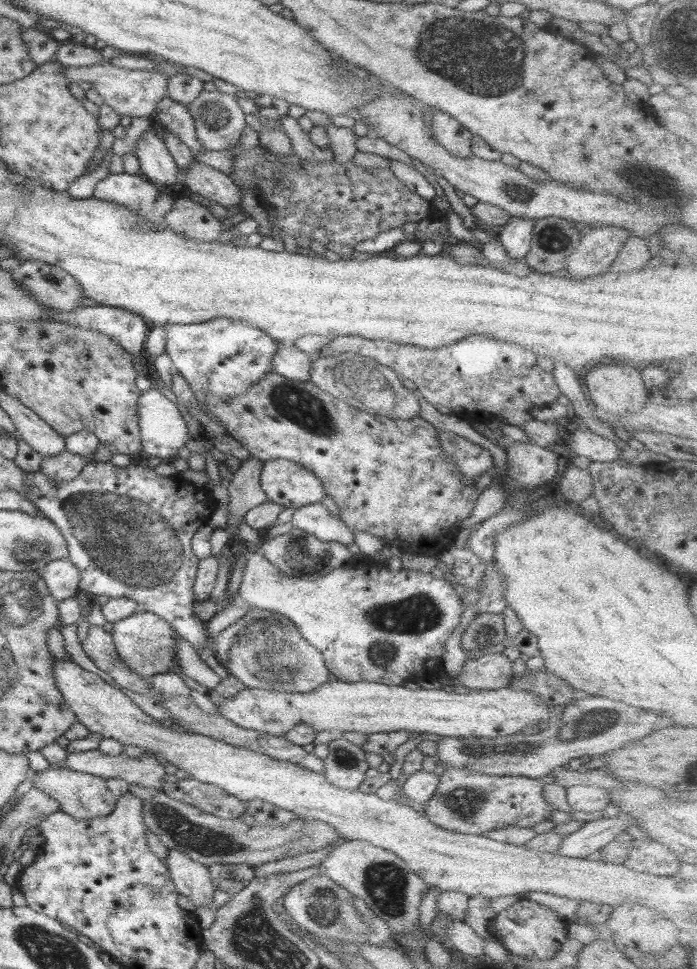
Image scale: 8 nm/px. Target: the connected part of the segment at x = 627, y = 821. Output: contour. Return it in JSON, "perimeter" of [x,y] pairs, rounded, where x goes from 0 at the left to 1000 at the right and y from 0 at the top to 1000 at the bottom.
{"perimeter":[[[890,838],[885,842],[838,848],[835,854],[808,865],[803,875],[795,880],[821,885],[851,884],[855,877],[878,869],[890,859],[901,853],[912,853],[910,840]]]}

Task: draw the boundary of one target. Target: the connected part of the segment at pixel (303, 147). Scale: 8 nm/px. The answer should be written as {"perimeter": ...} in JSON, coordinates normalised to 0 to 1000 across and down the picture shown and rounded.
{"perimeter":[[[415,119],[400,122],[406,135],[413,139],[420,151],[420,157],[433,165],[446,168],[461,168],[479,165],[478,157],[473,154],[456,153],[442,140],[442,137],[430,131],[428,123]]]}

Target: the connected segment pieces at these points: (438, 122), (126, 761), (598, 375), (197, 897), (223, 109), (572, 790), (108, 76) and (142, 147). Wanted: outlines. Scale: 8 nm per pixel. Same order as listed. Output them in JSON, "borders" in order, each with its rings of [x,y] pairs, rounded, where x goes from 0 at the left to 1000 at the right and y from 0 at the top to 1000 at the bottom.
{"borders":[[[[621,112],[618,128],[624,143],[650,162],[667,164],[677,161],[676,140],[679,137],[666,132],[650,120]]],[[[141,773],[121,776],[98,776],[99,794],[154,803],[171,803],[187,809],[232,815],[240,796],[218,778],[202,781],[166,780],[143,777]]],[[[898,374],[892,376],[864,376],[848,380],[838,387],[841,397],[836,399],[838,404],[848,411],[848,417],[861,420],[864,423],[878,427],[895,427],[895,425],[917,424],[924,415],[930,413],[924,394],[918,390],[918,384],[907,378],[901,378]]],[[[245,875],[237,891],[257,923],[271,927],[280,937],[300,935],[310,938],[304,933],[308,914],[301,906],[300,895]]],[[[290,93],[278,105],[267,108],[278,125],[281,142],[293,154],[327,155],[343,149],[344,138],[354,127],[350,124],[352,118],[344,112],[340,103],[339,98],[329,98],[314,93]]],[[[824,810],[812,814],[812,822],[819,836],[838,839],[861,839],[872,832],[868,814],[846,810]]],[[[152,64],[138,68],[90,67],[88,75],[100,85],[129,85],[149,101],[149,105],[176,120],[212,122],[230,103],[240,99],[241,80],[232,73],[184,72]]],[[[212,134],[198,141],[192,158],[205,183],[218,190],[244,194],[255,188],[257,173],[237,146],[227,142],[222,135]]]]}

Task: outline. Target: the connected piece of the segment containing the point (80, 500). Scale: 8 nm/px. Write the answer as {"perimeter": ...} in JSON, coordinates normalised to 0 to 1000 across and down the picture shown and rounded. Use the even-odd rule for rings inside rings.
{"perimeter":[[[132,475],[126,477],[123,481],[118,484],[118,487],[108,494],[96,496],[79,496],[77,494],[70,494],[60,486],[37,487],[42,497],[46,502],[39,504],[33,510],[36,513],[49,519],[49,522],[65,533],[70,535],[79,545],[83,546],[95,556],[96,567],[99,570],[98,577],[103,582],[112,585],[115,591],[115,609],[122,611],[129,616],[136,618],[141,615],[156,615],[156,617],[185,617],[197,621],[201,626],[212,632],[220,632],[227,636],[231,636],[238,642],[245,644],[245,647],[251,650],[253,654],[265,658],[270,665],[275,666],[281,670],[281,675],[284,669],[293,666],[294,663],[304,662],[300,658],[296,643],[278,634],[278,618],[277,613],[277,603],[280,602],[280,596],[283,593],[283,584],[286,581],[286,576],[277,571],[277,566],[274,564],[274,557],[278,550],[287,543],[297,541],[304,528],[308,526],[306,519],[303,518],[298,510],[283,503],[278,498],[260,494],[255,491],[238,493],[230,491],[221,484],[211,481],[202,481],[201,479],[187,479],[181,482],[166,481],[161,478],[139,477]]]}

